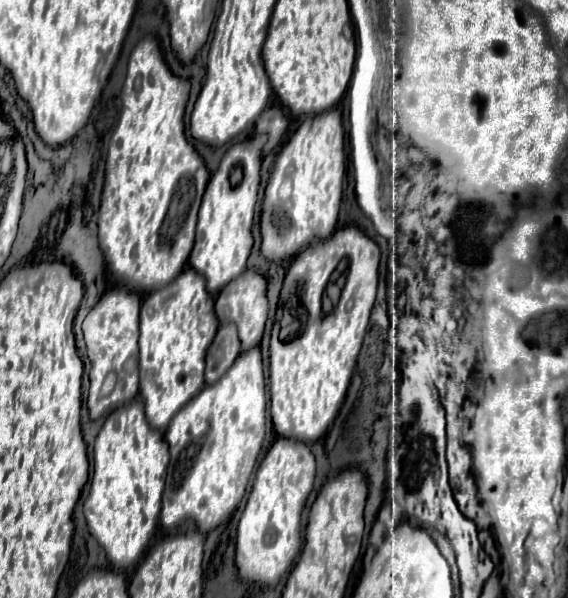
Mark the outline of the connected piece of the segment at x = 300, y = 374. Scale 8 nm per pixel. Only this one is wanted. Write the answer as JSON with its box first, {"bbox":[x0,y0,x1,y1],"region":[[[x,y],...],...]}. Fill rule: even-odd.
{"bbox":[270,227,380,441],"region":[[[342,227],[328,239],[312,241],[286,271],[270,337],[270,415],[280,437],[318,441],[344,401],[378,283],[380,249],[374,241],[370,249],[366,241],[370,239],[356,227]],[[342,257],[350,257],[360,267],[354,265],[352,279],[348,279],[332,311],[326,313],[322,309],[324,289]]]}

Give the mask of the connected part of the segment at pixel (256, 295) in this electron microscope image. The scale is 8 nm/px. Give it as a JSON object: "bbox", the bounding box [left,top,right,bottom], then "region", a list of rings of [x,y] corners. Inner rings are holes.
{"bbox":[216,269,268,349],"region":[[[246,269],[240,277],[230,281],[216,299],[216,315],[220,323],[236,323],[238,337],[242,341],[242,349],[250,349],[260,343],[264,333],[264,323],[268,315],[268,301],[266,301],[266,279],[260,277],[256,269]]]}

